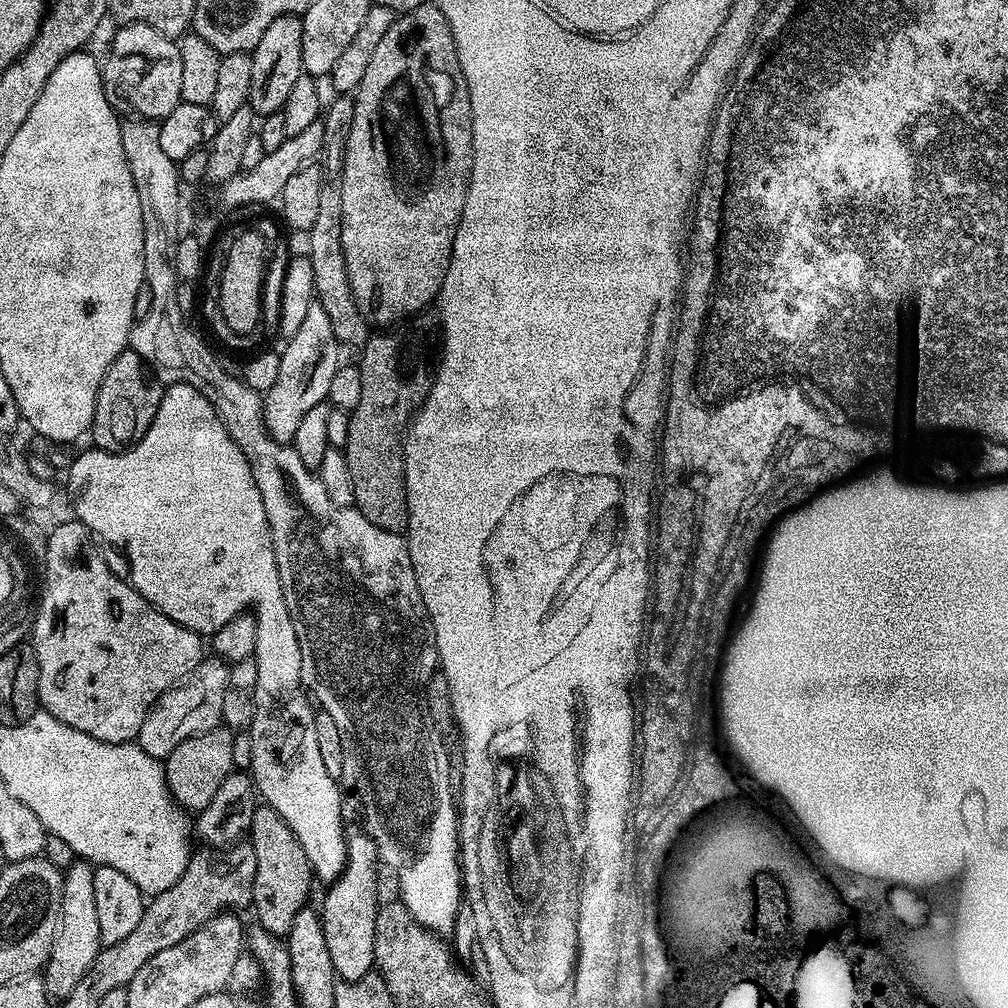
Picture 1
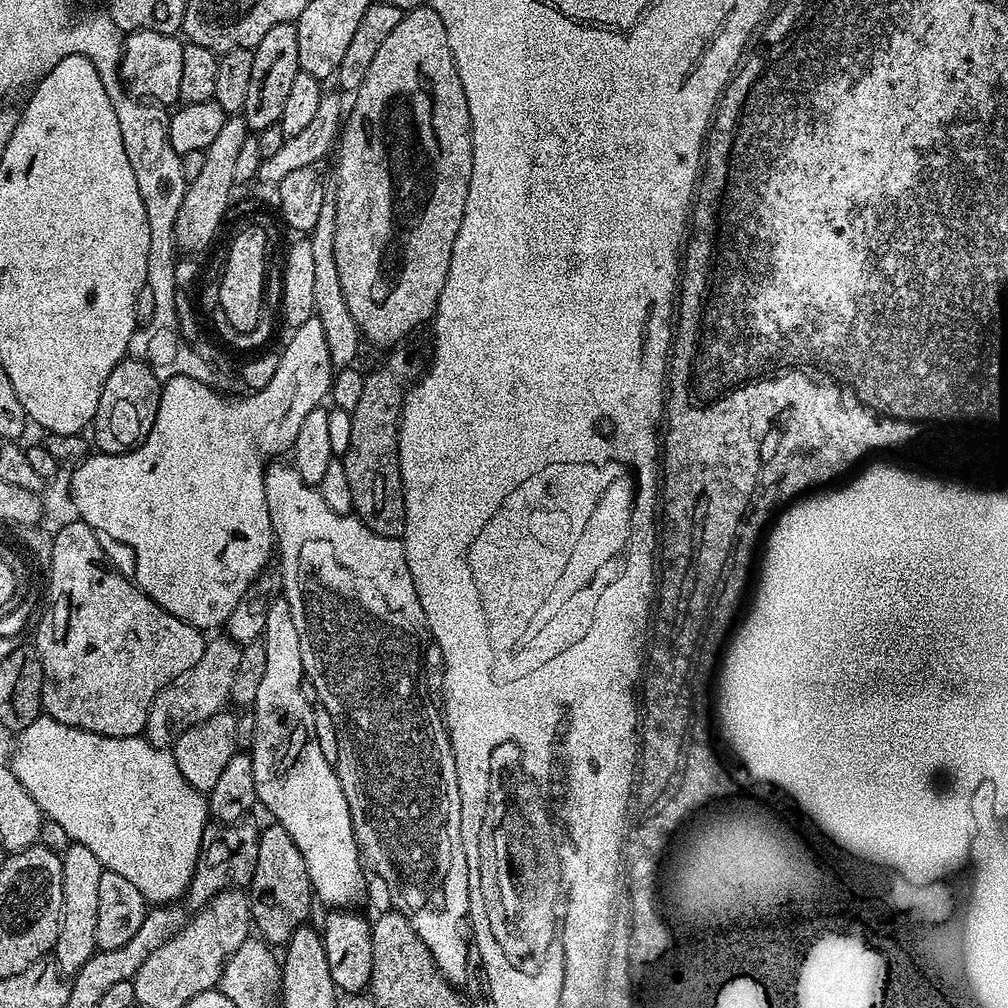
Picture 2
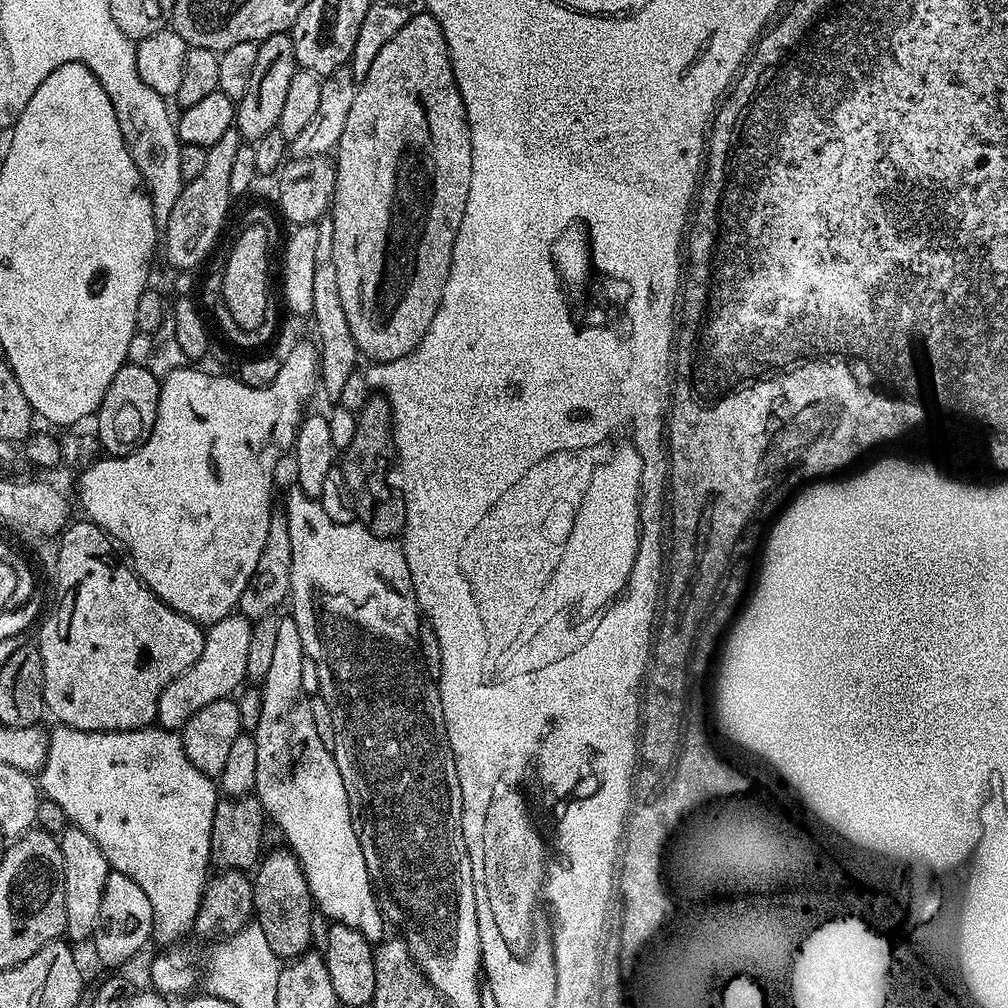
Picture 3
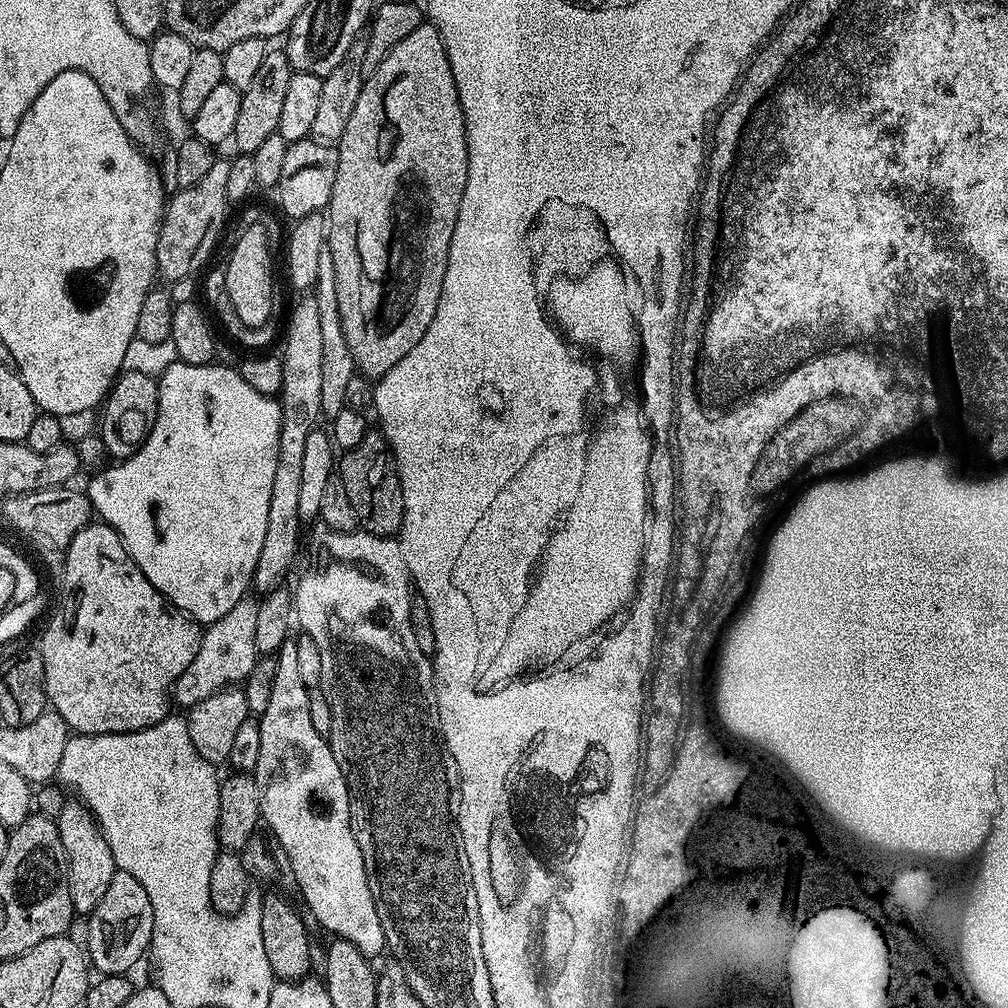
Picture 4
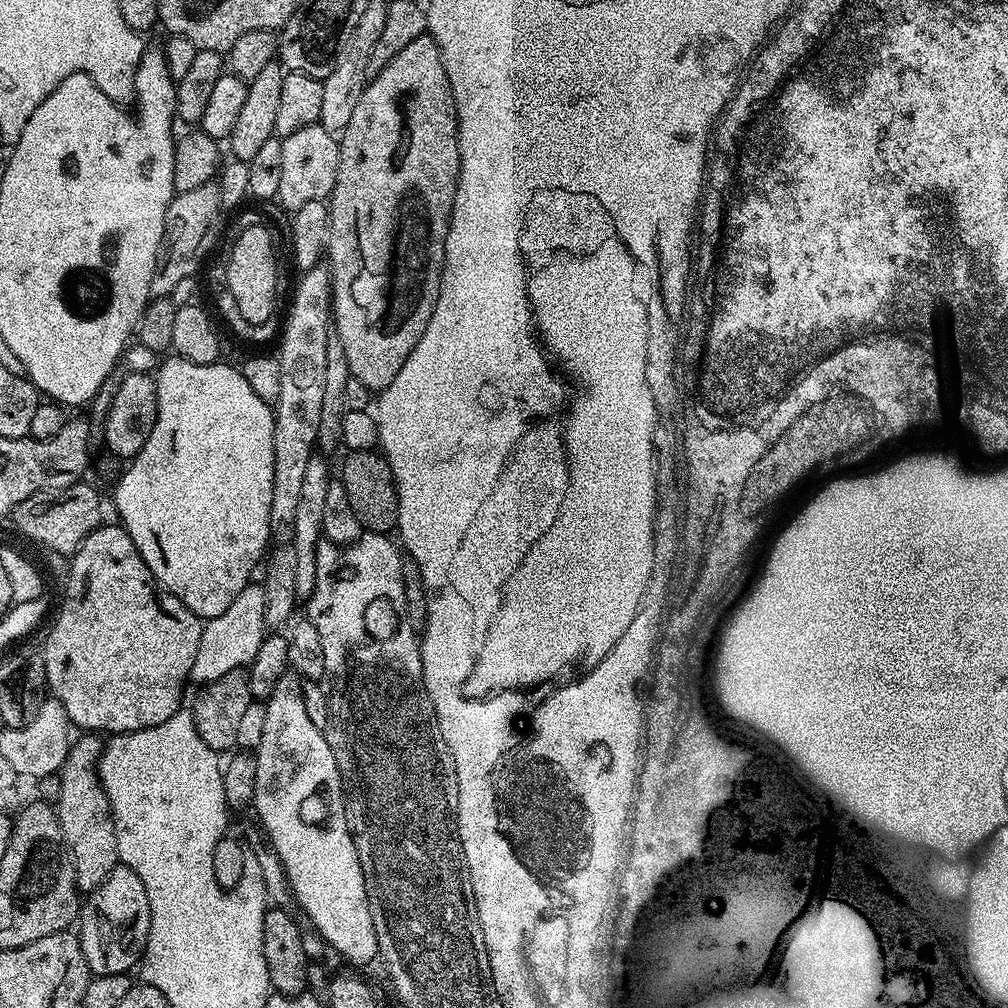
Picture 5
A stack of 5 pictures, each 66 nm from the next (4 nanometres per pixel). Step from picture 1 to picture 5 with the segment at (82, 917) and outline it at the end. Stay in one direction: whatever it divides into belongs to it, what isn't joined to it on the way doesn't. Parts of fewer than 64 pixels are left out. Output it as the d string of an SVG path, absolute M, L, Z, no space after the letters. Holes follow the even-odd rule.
M80 734L71 741L65 762L58 771L59 794L54 805L56 816L62 826L64 846L74 866L76 887L81 893L92 892L102 882L106 882L106 874L114 870L119 861L118 842L114 834L112 811L104 788L100 784L98 765L102 751L102 740L96 734Z

